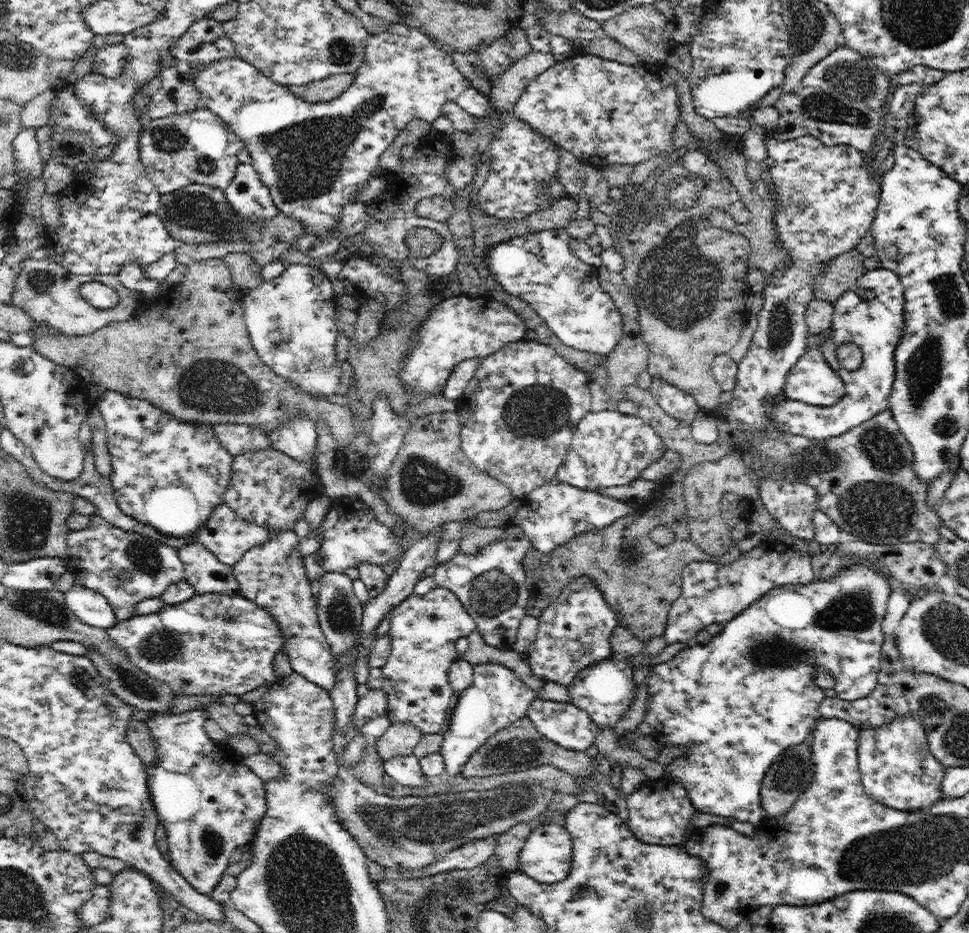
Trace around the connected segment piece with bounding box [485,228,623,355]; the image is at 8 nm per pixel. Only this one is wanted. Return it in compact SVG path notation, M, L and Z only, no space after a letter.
M556 228L556 229L547 229L541 230L540 232L528 233L522 236L515 236L509 238L507 241L496 244L496 246L491 246L486 250L485 262L492 273L492 276L496 279L496 282L499 282L501 288L506 291L506 293L512 294L516 297L519 297L526 302L540 318L544 318L544 321L548 324L550 330L554 332L554 335L558 337L562 343L566 346L576 348L580 351L585 350L586 352L591 352L592 354L608 354L614 350L614 347L618 345L620 338L623 336L623 321L619 309L615 306L613 299L605 293L598 280L597 267L594 265L586 264L583 260L580 260L570 249L569 240L571 239L570 235L565 228Z

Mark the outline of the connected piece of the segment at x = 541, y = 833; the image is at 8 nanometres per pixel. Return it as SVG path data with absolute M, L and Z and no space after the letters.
M556 822L533 828L524 848L519 853L517 870L533 878L536 882L554 884L563 881L570 874L573 859L571 834L564 825Z

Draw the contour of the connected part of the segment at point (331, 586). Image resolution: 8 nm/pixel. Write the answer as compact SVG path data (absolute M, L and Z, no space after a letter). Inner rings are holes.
M327 572L320 578L319 582L321 587L315 597L317 617L328 644L331 646L332 654L337 660L340 655L353 649L354 634L361 624L362 604L352 590L353 581L346 574Z

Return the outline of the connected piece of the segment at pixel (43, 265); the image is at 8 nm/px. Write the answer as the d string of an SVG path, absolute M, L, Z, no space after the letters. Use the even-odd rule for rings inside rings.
M48 255L39 260L28 257L21 262L21 271L15 280L11 304L19 307L29 318L57 329L67 337L80 337L93 334L96 330L112 323L131 321L136 315L135 311L140 307L140 297L135 291L125 287L117 274L72 274ZM94 281L102 282L118 292L120 300L114 308L99 310L82 298L80 286L84 282Z

